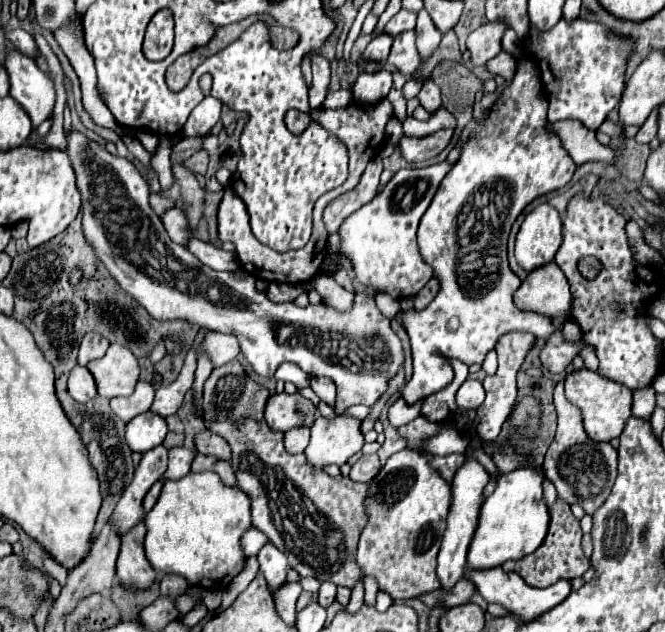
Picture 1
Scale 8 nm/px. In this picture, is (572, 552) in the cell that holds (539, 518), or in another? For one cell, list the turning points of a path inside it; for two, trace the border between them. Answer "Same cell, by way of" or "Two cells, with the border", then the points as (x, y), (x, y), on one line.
Two cells, with the border (506, 562), (519, 560), (524, 558), (524, 556), (533, 554), (546, 539), (551, 516), (545, 496), (543, 495), (545, 479)

